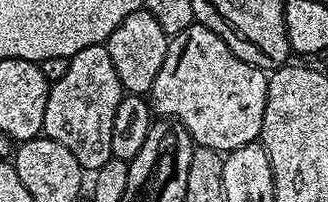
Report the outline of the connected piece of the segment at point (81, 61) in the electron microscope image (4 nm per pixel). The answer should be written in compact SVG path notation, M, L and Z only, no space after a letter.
M90 45L90 49L82 49L69 59L62 81L49 86L43 134L58 141L58 145L66 145L85 172L95 173L113 159L110 141L114 133L114 113L125 94L107 46Z

